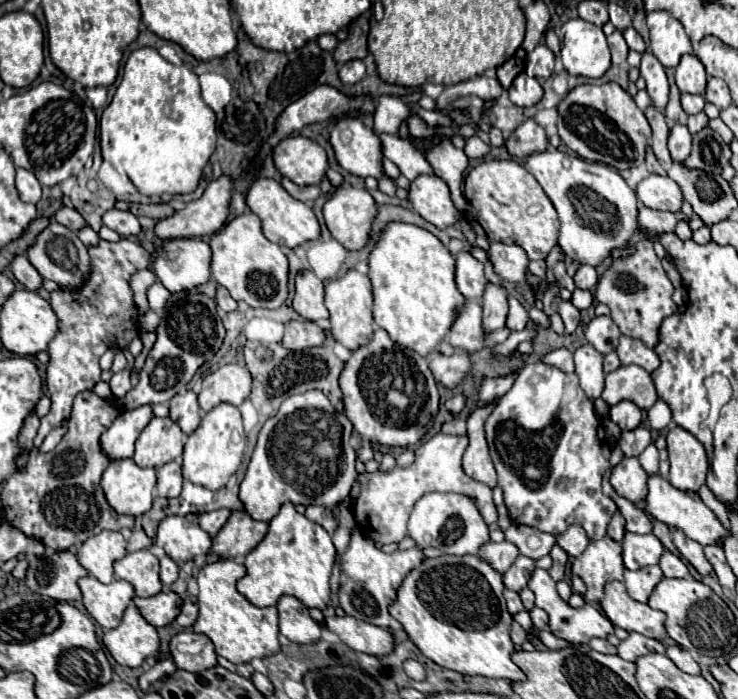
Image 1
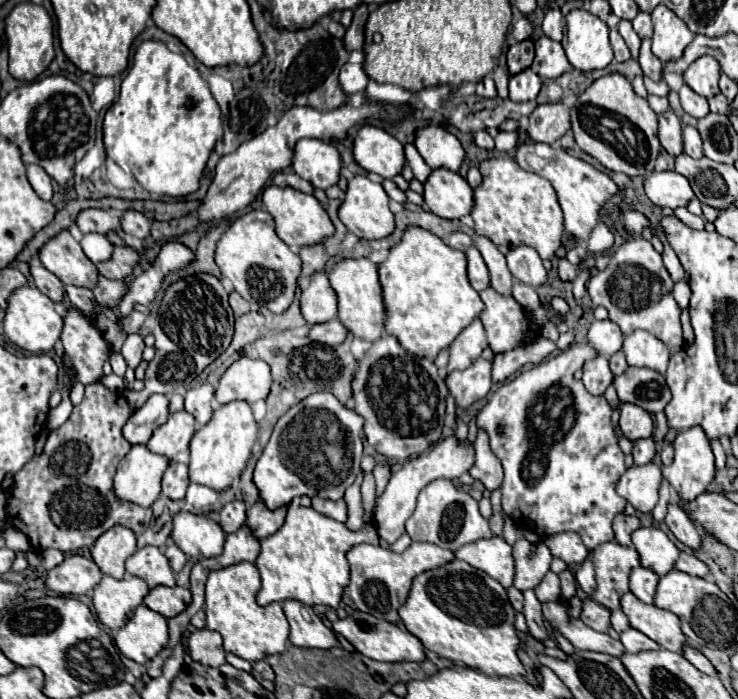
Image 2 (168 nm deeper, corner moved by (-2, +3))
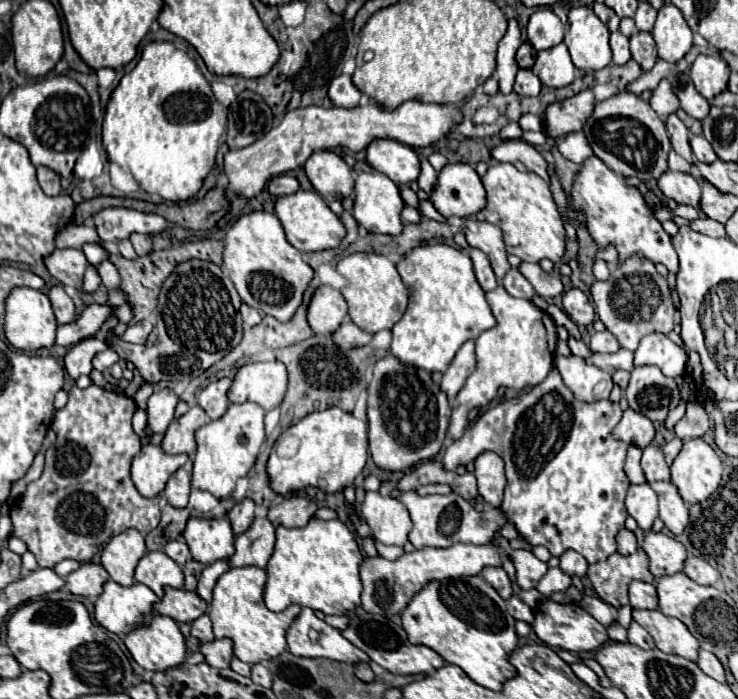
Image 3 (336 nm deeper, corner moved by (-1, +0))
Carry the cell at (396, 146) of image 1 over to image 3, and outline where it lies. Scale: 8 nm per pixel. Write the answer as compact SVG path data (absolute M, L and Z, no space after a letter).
M421 157L421 175L419 175L419 179L417 179L419 187L421 187L425 193L429 193L429 191L433 189L433 185L435 185L435 179L437 179L435 169L429 165L429 161L427 161L425 157Z

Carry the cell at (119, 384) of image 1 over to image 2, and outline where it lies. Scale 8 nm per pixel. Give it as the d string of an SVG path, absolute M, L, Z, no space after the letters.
M128 334L124 346L122 346L122 356L128 362L128 366L136 368L142 360L142 350L144 350L144 340L140 334Z

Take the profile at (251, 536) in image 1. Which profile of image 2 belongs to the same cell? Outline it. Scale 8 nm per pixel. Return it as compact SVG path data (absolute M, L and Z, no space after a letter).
M258 500L254 506L248 508L248 520L246 520L246 524L254 530L254 534L260 540L268 538L270 534L274 534L284 524L286 510L288 510L288 506L282 506L282 508L276 508L272 512L272 510L266 508L266 504L262 500Z

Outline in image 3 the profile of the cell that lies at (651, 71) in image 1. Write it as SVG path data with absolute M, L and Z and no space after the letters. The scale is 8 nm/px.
M637 33L631 37L631 57L641 65L643 71L651 71L657 61L655 41L649 33Z

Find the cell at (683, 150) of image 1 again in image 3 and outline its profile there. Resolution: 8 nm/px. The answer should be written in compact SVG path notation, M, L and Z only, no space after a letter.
M693 135L689 139L691 143L691 149L693 149L693 155L697 157L697 161L703 161L703 163L713 163L717 157L715 153L711 151L711 145L707 143L707 139L703 139L703 135Z

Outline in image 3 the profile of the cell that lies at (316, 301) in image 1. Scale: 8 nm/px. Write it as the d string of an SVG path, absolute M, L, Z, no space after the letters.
M321 285L315 289L307 309L307 321L315 333L329 335L341 325L345 315L347 303L337 289L329 285Z

